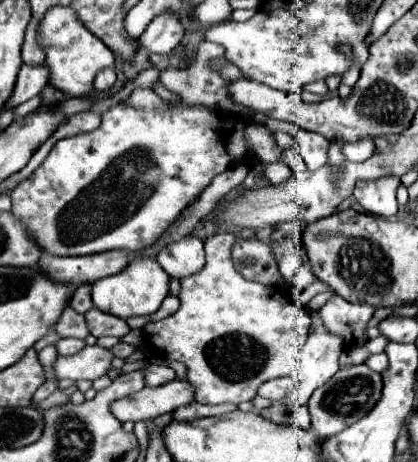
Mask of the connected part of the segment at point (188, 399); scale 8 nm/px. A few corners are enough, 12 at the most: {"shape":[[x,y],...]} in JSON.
{"shape":[[189,381],[143,387],[111,405],[119,421],[151,421],[195,401]]}

